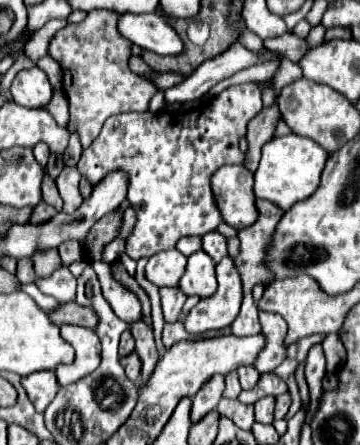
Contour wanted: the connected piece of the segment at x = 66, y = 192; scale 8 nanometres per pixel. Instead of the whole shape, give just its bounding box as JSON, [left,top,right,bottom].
[55,166,83,214]

